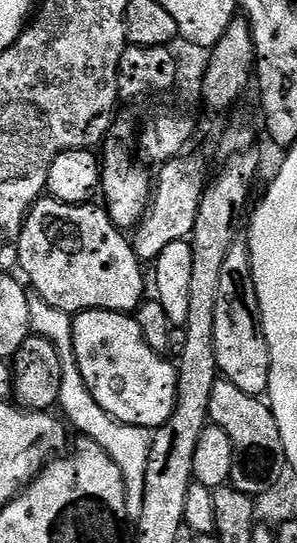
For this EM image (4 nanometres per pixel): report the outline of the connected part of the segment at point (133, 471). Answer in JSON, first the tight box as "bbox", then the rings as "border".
{"bbox":[29,292,152,520],"border":[[[34,292],[30,293],[29,303],[31,304],[32,333],[51,340],[51,344],[55,344],[55,352],[59,352],[59,364],[63,368],[63,384],[59,384],[60,413],[72,429],[74,426],[75,429],[82,430],[80,433],[84,437],[99,444],[99,448],[103,448],[103,452],[107,452],[107,456],[111,456],[111,460],[115,460],[115,464],[119,464],[119,472],[123,472],[127,512],[130,519],[135,520],[143,508],[143,492],[147,484],[147,456],[151,456],[152,433],[144,430],[142,426],[128,426],[126,422],[117,421],[107,412],[103,412],[103,408],[99,408],[95,396],[91,396],[77,367],[75,344],[73,343],[74,315],[53,308]]]}

